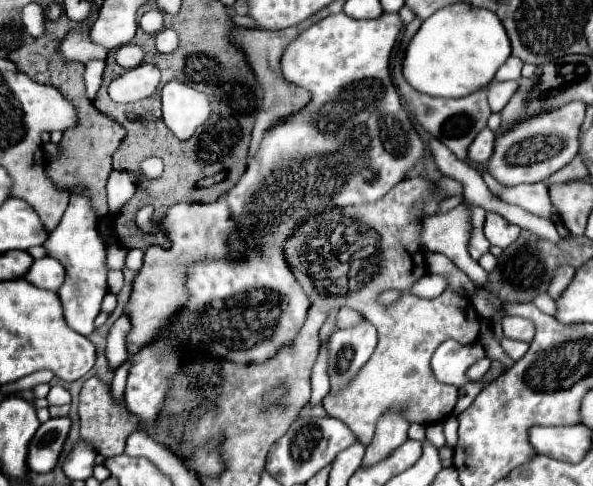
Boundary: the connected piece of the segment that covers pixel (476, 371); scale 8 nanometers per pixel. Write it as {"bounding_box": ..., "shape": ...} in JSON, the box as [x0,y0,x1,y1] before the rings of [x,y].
{"bounding_box":[465,358,491,380],"shape":[[[483,358],[483,360],[475,362],[475,364],[465,372],[465,376],[467,376],[469,380],[481,380],[481,378],[487,374],[489,368],[491,368],[491,360],[489,360],[489,358]]]}

